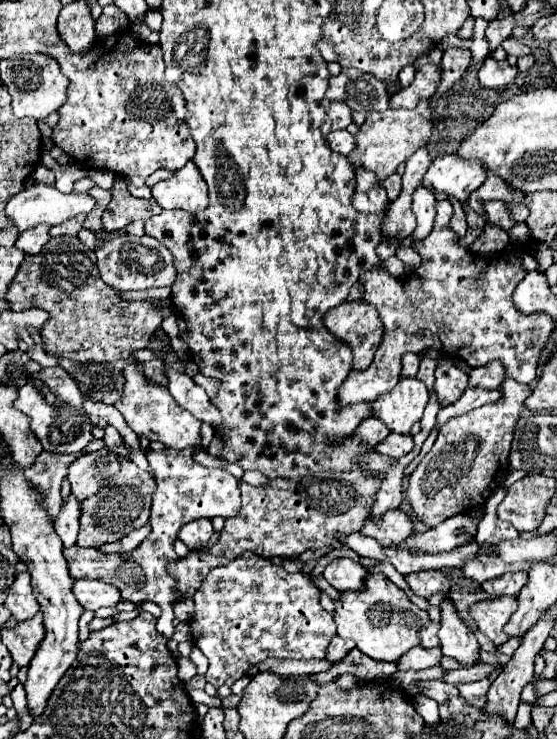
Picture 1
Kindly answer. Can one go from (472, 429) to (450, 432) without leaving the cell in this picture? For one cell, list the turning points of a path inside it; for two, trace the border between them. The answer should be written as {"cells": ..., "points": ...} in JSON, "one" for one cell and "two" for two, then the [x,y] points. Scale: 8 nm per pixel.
{"cells":"one","points":[[461,433]]}

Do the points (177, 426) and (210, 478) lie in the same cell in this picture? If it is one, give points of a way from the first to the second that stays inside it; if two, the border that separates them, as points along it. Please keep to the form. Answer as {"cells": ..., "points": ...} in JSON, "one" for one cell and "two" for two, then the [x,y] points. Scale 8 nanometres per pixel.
{"cells":"two","points":[[166,448],[178,449],[179,451],[188,448],[194,448],[195,450]]}

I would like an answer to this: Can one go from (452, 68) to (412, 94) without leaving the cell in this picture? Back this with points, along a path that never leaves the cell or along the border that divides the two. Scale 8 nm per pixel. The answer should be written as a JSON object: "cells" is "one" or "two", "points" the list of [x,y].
{"cells":"two","points":[[432,101],[432,98],[435,96],[435,93],[437,92],[442,77],[442,68],[440,64]]}

